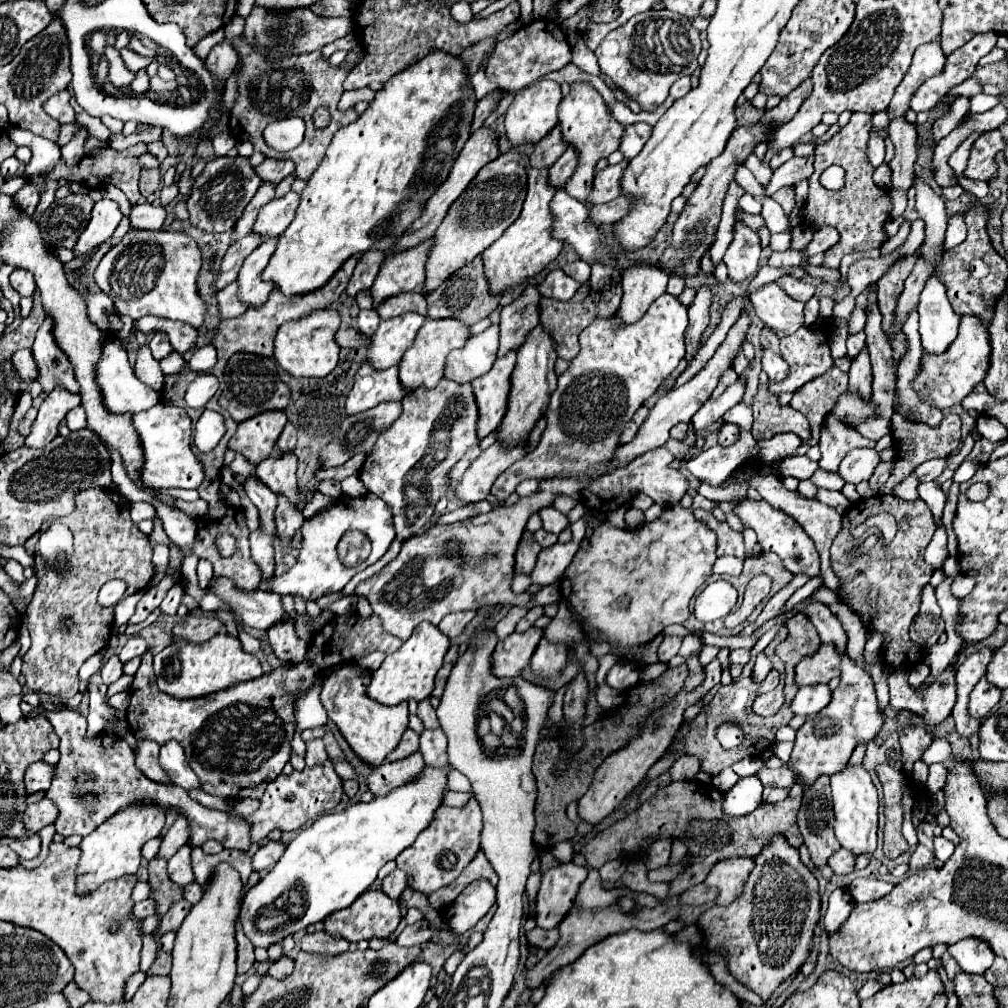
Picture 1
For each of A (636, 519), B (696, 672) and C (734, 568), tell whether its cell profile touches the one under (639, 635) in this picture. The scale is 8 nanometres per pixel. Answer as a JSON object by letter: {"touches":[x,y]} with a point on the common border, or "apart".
{"A":{"touches":[636,528]},"B":"apart","C":{"touches":[712,565]}}

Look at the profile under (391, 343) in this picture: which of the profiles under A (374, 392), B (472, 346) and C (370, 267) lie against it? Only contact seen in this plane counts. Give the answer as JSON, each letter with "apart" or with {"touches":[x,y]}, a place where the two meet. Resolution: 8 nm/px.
{"A":{"touches":[377,369]},"B":"apart","C":"apart"}

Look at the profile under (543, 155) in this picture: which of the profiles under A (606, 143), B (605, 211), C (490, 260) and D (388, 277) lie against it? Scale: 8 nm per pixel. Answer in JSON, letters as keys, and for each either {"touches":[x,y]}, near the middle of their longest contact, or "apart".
{"A":{"touches":[561,135]},"B":"apart","C":{"touches":[536,167]},"D":"apart"}

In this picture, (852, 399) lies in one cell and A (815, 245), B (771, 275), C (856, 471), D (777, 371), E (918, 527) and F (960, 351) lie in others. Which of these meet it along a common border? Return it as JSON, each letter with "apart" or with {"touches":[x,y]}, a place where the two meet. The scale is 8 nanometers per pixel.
{"A":"apart","B":"apart","C":"apart","D":"apart","E":"apart","F":"apart"}

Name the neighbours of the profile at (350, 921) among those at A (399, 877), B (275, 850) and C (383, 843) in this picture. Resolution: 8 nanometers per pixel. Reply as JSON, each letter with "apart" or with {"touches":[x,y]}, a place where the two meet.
{"A":{"touches":[388,895]},"B":"apart","C":{"touches":[345,908]}}

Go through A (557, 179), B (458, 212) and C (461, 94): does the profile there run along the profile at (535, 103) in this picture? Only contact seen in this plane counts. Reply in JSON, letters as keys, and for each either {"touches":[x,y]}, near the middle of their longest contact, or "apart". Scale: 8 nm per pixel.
{"A":"apart","B":{"touches":[523,144]},"C":"apart"}

